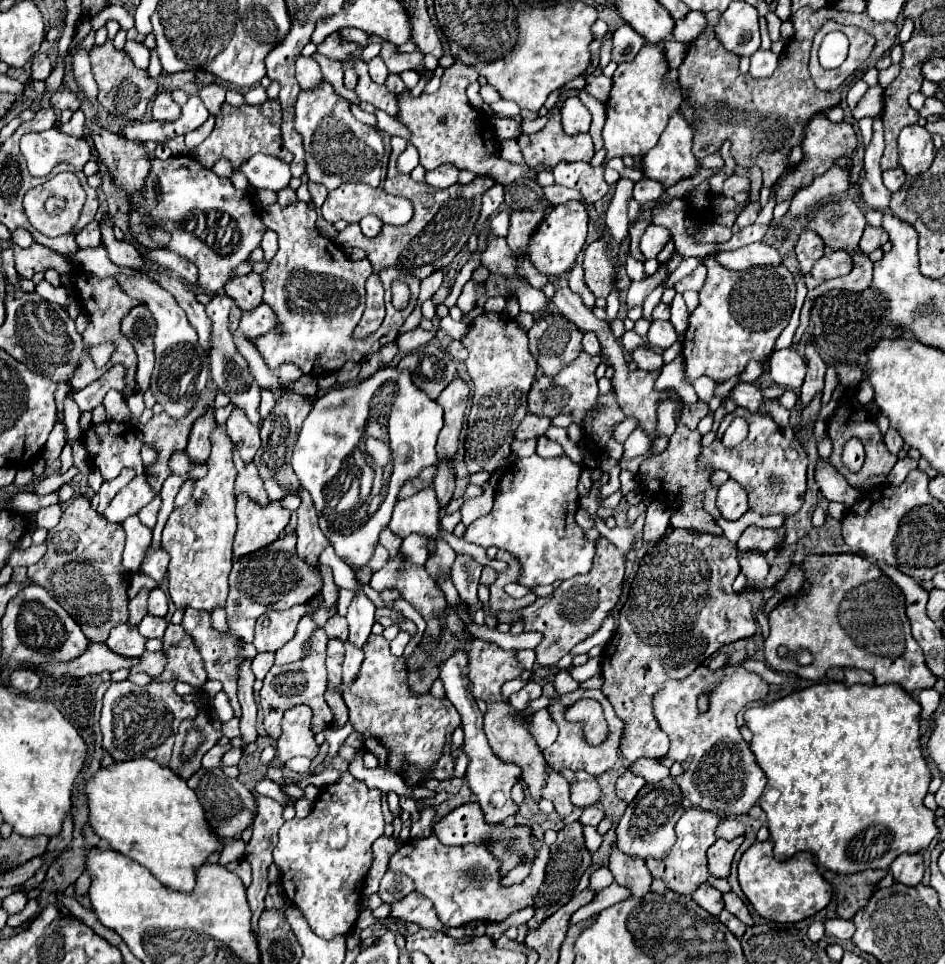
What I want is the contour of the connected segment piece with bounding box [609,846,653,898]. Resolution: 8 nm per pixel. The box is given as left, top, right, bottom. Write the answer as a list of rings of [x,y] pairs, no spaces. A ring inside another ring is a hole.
[[[613,846],[609,870],[619,886],[625,886],[631,890],[631,898],[643,898],[649,892],[649,886],[653,882],[645,862],[637,858],[625,858],[625,854],[619,854],[619,850]]]

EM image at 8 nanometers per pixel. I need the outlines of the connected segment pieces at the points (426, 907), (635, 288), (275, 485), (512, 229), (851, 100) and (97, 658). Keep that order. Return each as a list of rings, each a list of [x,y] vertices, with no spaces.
[[[409,892],[405,898],[393,902],[389,916],[403,918],[405,922],[417,922],[421,928],[431,928],[431,930],[445,928],[443,922],[437,918],[435,908],[429,902],[429,898],[425,898],[417,892]]]
[[[661,264],[659,270],[657,270],[653,276],[649,276],[647,280],[643,280],[643,282],[631,282],[631,288],[629,288],[627,300],[625,300],[625,302],[627,302],[627,308],[637,308],[637,306],[641,306],[641,304],[645,302],[647,294],[649,294],[657,284],[661,284],[665,278],[667,278],[667,270],[665,270],[665,266]]]
[[[275,478],[265,481],[265,490],[270,501],[278,501],[288,495],[287,489],[282,488]]]
[[[511,210],[511,222],[509,222],[509,234],[507,244],[509,248],[521,256],[521,250],[525,250],[525,238],[529,232],[533,232],[533,226],[543,218],[543,212],[529,212],[529,210]]]
[[[857,80],[857,82],[853,84],[853,88],[847,92],[847,104],[849,104],[851,110],[853,110],[853,108],[859,104],[859,100],[865,96],[867,88],[869,88],[869,86],[867,86],[863,80]]]
[[[89,644],[85,654],[81,658],[61,664],[57,662],[55,666],[47,666],[49,672],[53,674],[71,674],[71,676],[87,676],[87,674],[101,674],[105,670],[115,672],[119,668],[133,668],[139,664],[139,658],[125,658],[109,650],[105,644]]]

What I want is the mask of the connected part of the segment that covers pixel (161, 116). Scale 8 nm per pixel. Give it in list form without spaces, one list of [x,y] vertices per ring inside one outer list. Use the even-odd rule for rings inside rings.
[[[161,92],[157,94],[157,98],[153,100],[153,120],[159,122],[175,122],[181,114],[181,108],[173,102],[169,92]]]

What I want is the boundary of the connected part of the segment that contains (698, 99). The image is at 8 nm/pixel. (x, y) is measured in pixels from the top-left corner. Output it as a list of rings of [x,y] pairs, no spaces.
[[[803,6],[799,8],[791,20],[795,24],[795,36],[789,40],[785,52],[779,56],[779,66],[777,70],[773,72],[771,78],[751,78],[749,74],[739,74],[739,58],[733,54],[733,52],[727,52],[719,38],[715,36],[715,26],[721,18],[721,12],[713,10],[707,16],[707,28],[699,34],[699,38],[689,46],[681,66],[679,66],[679,82],[683,86],[683,92],[689,94],[689,102],[683,102],[681,110],[687,118],[687,122],[691,122],[691,116],[693,116],[693,110],[689,110],[689,106],[695,106],[699,118],[701,118],[701,124],[699,128],[695,128],[695,138],[693,138],[693,154],[695,158],[703,158],[707,154],[713,154],[719,150],[719,146],[723,144],[723,140],[731,140],[731,156],[735,158],[735,162],[743,168],[751,168],[751,166],[759,166],[762,170],[763,186],[771,188],[777,178],[783,174],[783,170],[787,168],[787,152],[789,148],[793,146],[799,146],[799,140],[801,140],[801,128],[805,128],[805,122],[809,120],[809,114],[815,114],[817,110],[827,110],[835,104],[839,104],[839,98],[841,98],[841,92],[843,84],[837,90],[833,92],[823,92],[819,90],[813,80],[811,80],[811,74],[809,74],[809,52],[811,52],[811,44],[813,44],[813,36],[815,32],[827,22],[831,20],[831,16],[845,16],[845,20],[865,20],[865,30],[873,36],[876,40],[876,44],[869,56],[869,59],[873,59],[873,62],[877,62],[885,52],[889,52],[895,42],[897,42],[897,26],[895,24],[875,24],[875,22],[869,22],[865,18],[865,14],[853,14],[853,12],[839,12],[835,10],[833,6],[827,6],[827,8],[819,8],[819,10],[813,10],[809,6]]]

